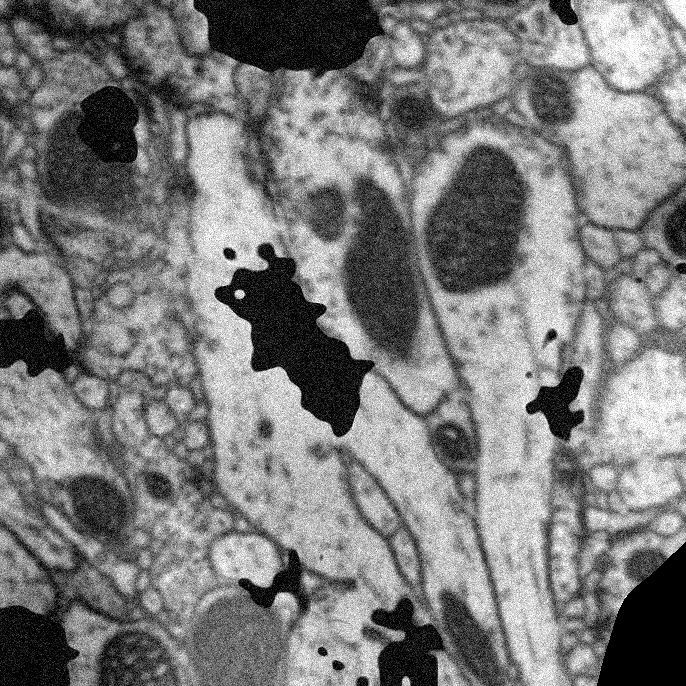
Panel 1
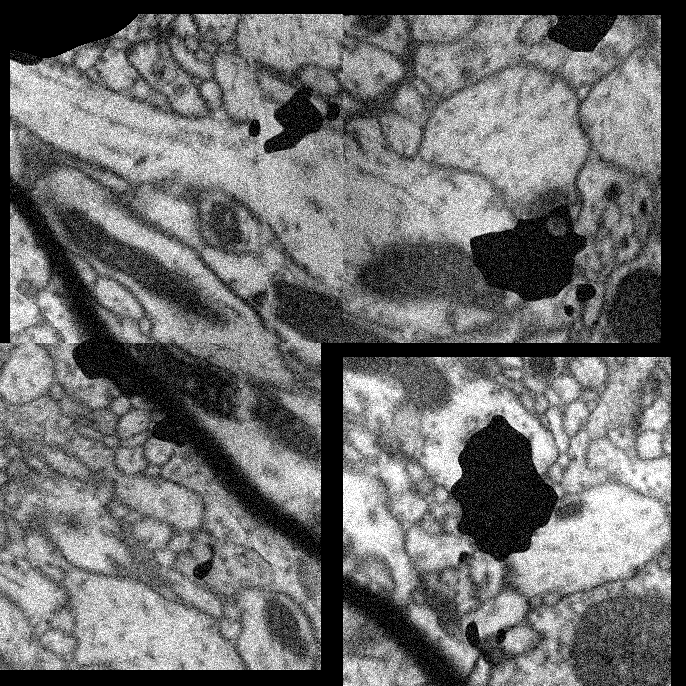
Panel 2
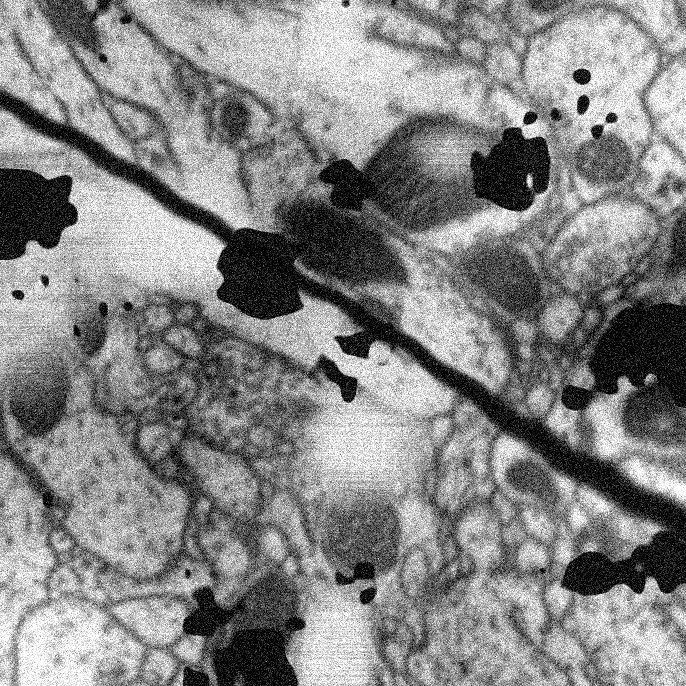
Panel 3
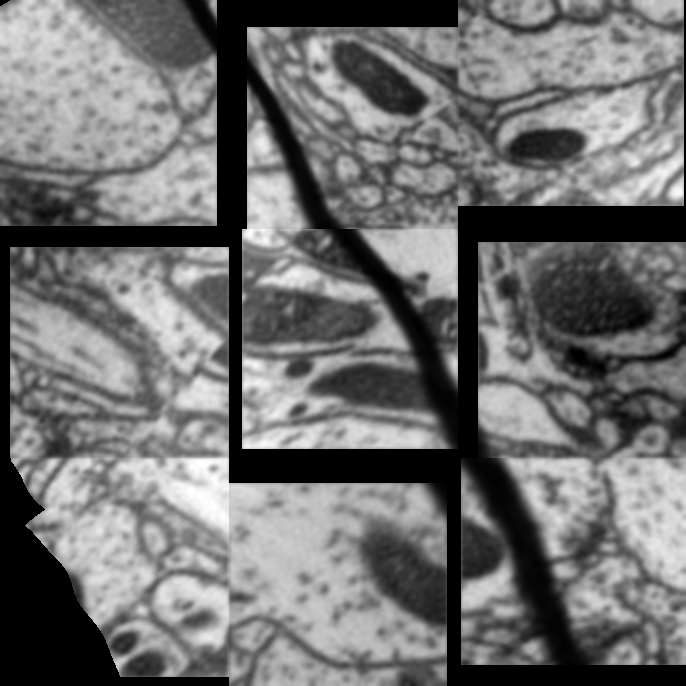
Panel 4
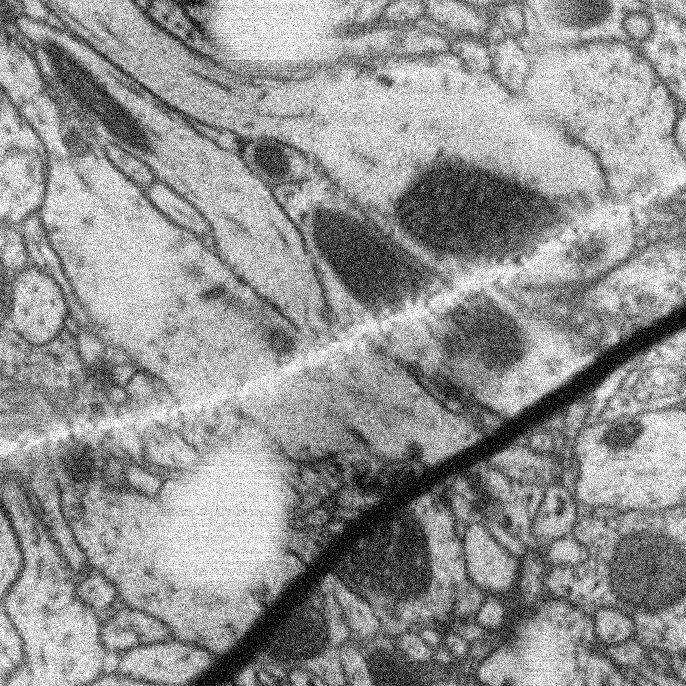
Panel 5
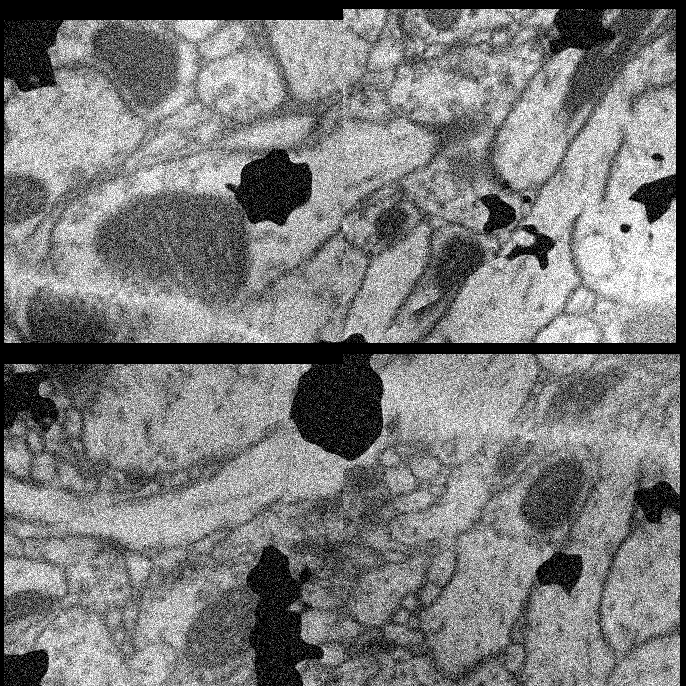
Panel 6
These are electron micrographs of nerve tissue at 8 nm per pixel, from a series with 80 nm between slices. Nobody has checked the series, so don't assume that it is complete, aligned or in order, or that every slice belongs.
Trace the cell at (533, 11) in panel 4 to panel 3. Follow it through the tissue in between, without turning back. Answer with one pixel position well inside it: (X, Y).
(159, 621)

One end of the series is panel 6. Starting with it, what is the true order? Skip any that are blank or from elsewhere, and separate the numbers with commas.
6, 3, 1, 5, 2, 4

